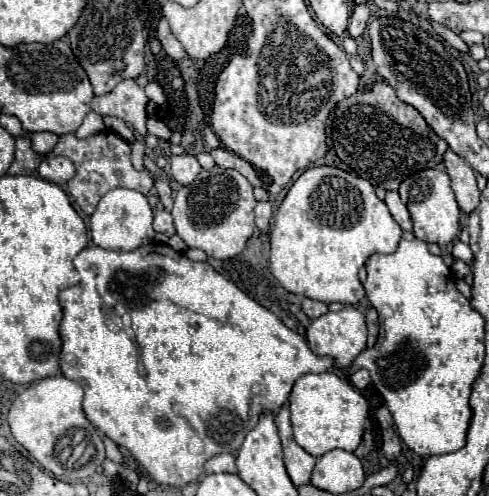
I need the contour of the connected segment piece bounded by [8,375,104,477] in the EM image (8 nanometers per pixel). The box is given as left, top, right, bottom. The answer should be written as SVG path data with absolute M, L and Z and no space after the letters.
M54 375L54 377L46 377L46 379L40 379L36 383L32 383L28 389L24 389L10 405L10 411L8 411L8 425L12 429L12 435L14 439L50 473L54 473L56 477L66 477L70 475L70 471L66 471L64 467L60 467L60 461L54 457L54 445L58 441L60 435L64 435L68 429L86 429L92 433L92 441L96 441L96 455L94 459L90 461L90 465L86 465L84 469L78 471L76 477L88 477L94 473L94 469L100 465L100 461L104 459L104 445L102 445L102 439L98 437L96 429L90 425L90 421L84 417L84 411L82 411L82 397L84 397L84 391L82 387L72 381L72 379L66 379L64 375Z

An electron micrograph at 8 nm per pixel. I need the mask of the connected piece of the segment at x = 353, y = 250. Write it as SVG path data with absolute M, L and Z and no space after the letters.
M312 167L294 181L276 211L274 227L270 231L270 273L290 293L304 295L322 303L358 305L358 301L366 295L358 279L358 269L374 253L388 255L396 251L400 239L400 225L392 219L386 203L376 197L374 187L366 179L350 175L338 167Z

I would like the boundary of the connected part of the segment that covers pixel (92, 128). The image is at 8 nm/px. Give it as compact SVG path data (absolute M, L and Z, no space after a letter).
M90 111L90 113L86 115L86 119L84 119L84 123L78 127L76 135L78 135L78 137L90 137L90 135L100 133L100 131L104 131L104 129L106 129L106 125L104 125L104 117L102 117L100 113Z

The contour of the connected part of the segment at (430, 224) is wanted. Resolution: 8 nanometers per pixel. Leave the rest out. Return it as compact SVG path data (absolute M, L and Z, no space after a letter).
M424 169L424 171L404 179L400 183L400 197L412 215L416 239L420 239L424 243L448 245L460 233L460 209L454 199L454 193L450 187L450 177L446 171Z

